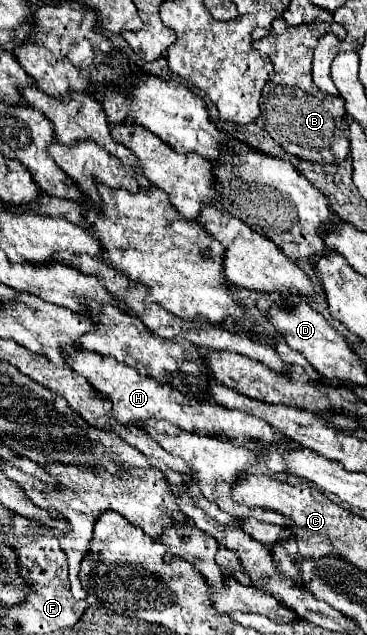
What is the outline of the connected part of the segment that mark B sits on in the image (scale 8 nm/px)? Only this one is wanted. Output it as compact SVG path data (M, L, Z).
M282 17L272 21L270 33L254 41L258 51L264 51L274 63L274 77L264 85L260 97L260 117L266 121L266 131L272 139L276 139L284 151L294 157L312 163L340 163L348 155L348 137L344 137L346 129L346 109L342 97L330 97L318 85L314 85L310 69L312 69L312 53L314 47L326 31L342 33L342 27L336 23L302 23L288 25Z

